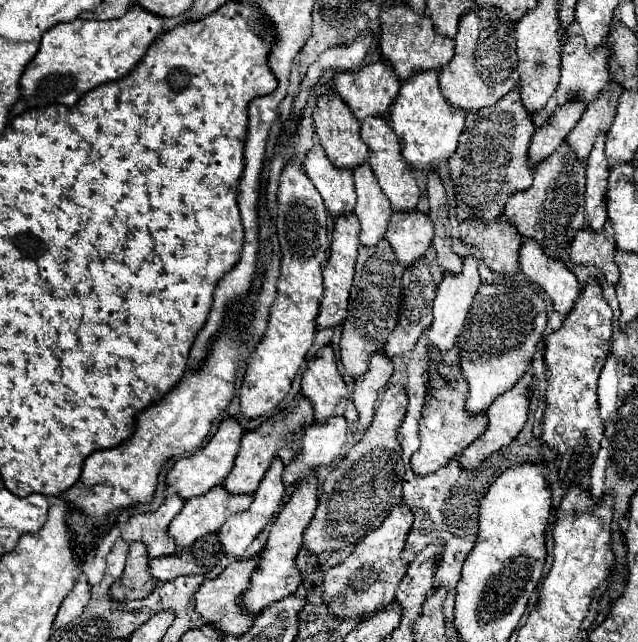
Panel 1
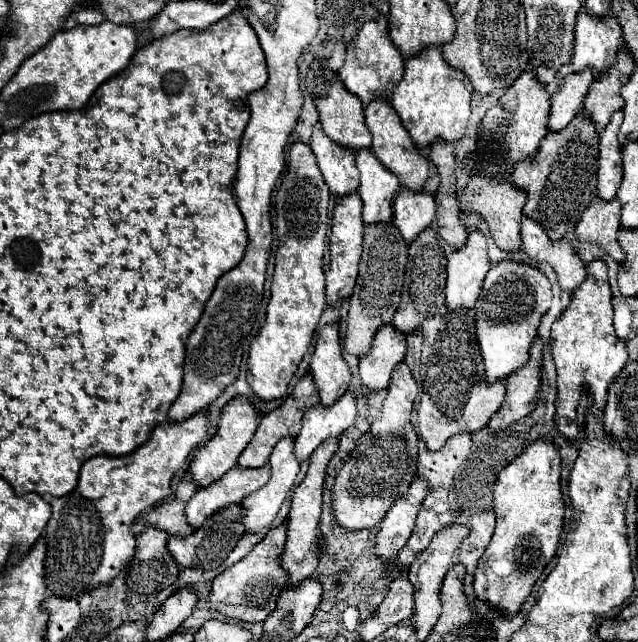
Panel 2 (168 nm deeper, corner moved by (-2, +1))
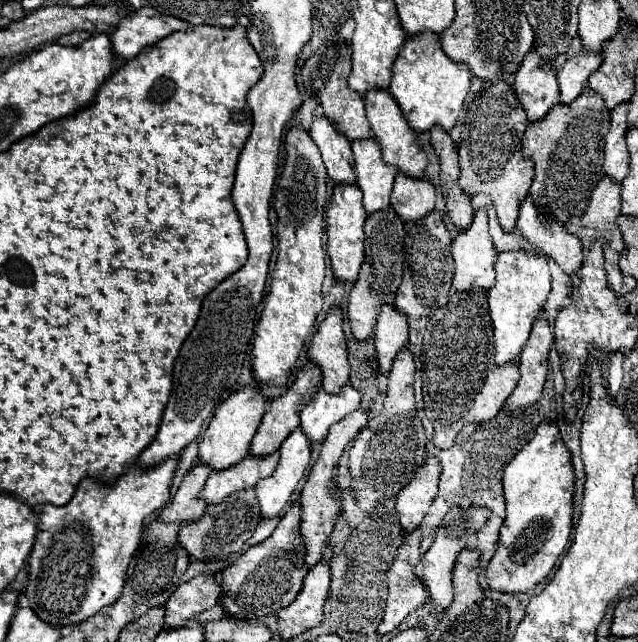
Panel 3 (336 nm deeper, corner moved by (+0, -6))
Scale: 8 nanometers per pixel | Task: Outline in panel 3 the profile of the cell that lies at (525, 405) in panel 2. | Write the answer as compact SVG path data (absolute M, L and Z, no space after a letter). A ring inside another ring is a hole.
M541 312L533 324L531 336L523 346L519 358L519 384L505 402L505 412L511 416L517 410L533 406L541 398L541 390L547 378L547 354L553 344L553 334L547 324L547 314Z

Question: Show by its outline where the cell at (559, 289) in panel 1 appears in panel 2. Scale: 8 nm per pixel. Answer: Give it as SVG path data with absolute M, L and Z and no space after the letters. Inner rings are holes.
M529 217L521 221L521 243L529 257L551 263L563 291L571 293L585 279L585 263L567 241L551 241L543 227Z

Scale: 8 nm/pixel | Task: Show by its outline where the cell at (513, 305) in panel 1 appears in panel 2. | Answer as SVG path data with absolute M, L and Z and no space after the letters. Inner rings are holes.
M513 259L499 261L485 277L483 291L475 303L475 327L479 347L485 359L487 381L499 381L523 367L529 357L529 347L537 337L541 317L551 307L551 283L533 265Z

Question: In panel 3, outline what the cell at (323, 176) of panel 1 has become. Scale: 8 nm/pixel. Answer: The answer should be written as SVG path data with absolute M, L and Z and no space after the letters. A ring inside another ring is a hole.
M317 118L311 124L309 134L321 150L329 180L335 184L355 184L351 142L345 140L345 136L339 134L327 118Z

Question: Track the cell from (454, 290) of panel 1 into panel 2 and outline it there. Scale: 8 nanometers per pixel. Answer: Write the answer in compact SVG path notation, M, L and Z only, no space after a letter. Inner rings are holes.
M475 229L469 233L467 243L449 255L447 263L447 307L473 307L477 297L481 295L483 279L489 271L489 255L487 255L487 239Z

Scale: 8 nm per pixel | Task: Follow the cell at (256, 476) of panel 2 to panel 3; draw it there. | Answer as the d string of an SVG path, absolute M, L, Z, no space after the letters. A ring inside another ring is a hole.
M279 452L267 456L267 458L251 458L247 456L239 464L221 470L221 472L211 472L203 490L201 490L201 500L207 504L219 504L223 502L229 494L255 488L255 484L269 474L273 474L275 466L279 462Z

